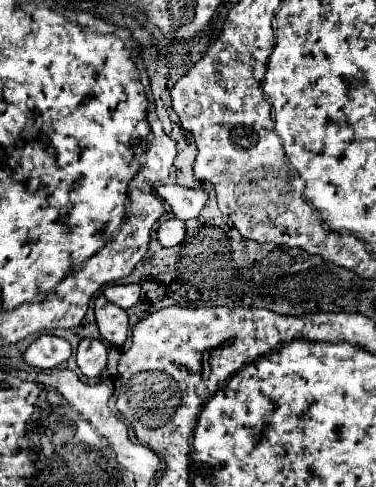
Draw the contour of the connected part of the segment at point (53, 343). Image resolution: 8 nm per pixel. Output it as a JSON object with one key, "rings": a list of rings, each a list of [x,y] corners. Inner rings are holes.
{"rings":[[[40,335],[26,351],[24,361],[38,369],[54,369],[70,357],[70,343],[56,335]]]}

